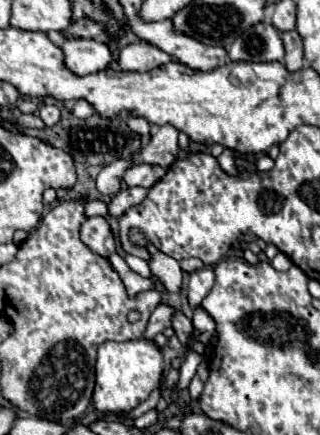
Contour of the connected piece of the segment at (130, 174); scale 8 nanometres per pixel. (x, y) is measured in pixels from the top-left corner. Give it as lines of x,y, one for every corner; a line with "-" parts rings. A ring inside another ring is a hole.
133,165
125,171
123,181
129,187
141,185
141,187
153,187
153,183
157,183
157,179
161,179
165,175
165,169
159,165

